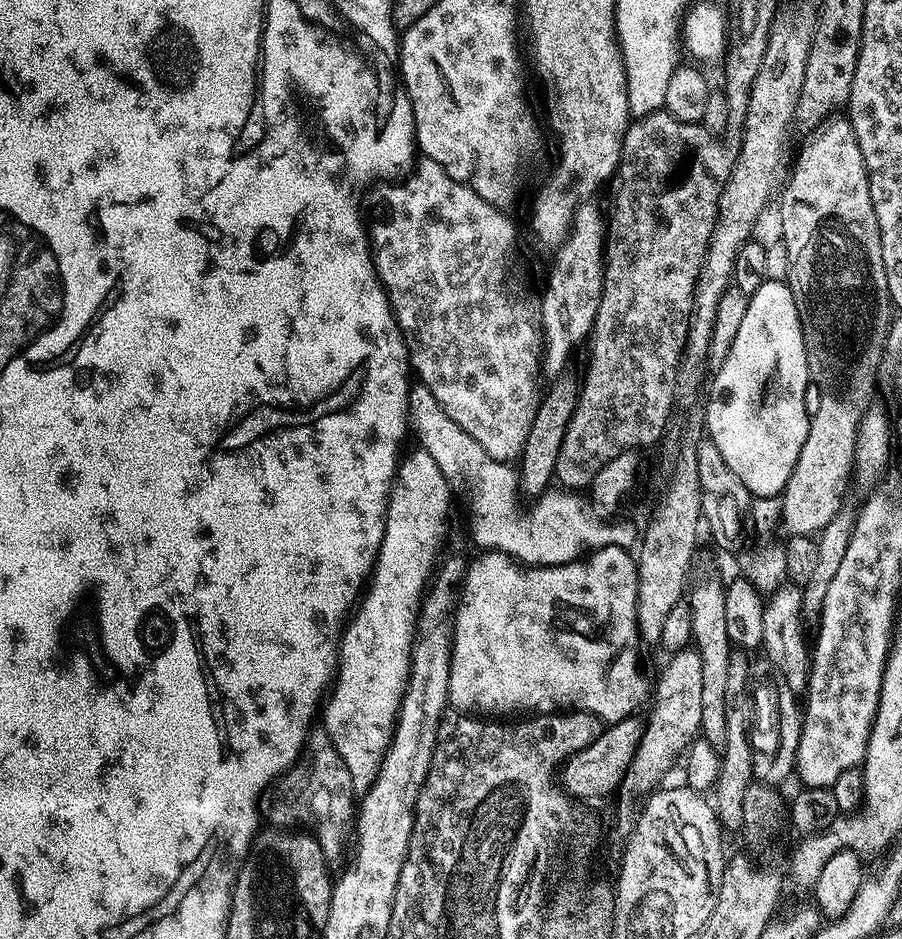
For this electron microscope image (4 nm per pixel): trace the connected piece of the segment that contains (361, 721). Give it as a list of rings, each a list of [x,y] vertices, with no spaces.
[[[413,448],[409,456],[407,453],[399,461],[396,469],[392,494],[388,497],[388,513],[384,519],[384,537],[370,577],[370,587],[363,593],[354,619],[340,637],[340,659],[334,687],[322,708],[323,731],[332,739],[338,754],[342,754],[342,762],[346,762],[346,770],[350,770],[351,789],[356,794],[368,791],[392,744],[396,717],[400,715],[400,703],[412,669],[412,645],[416,643],[418,613],[433,579],[434,569],[441,559],[440,547],[448,536],[448,515],[452,512],[454,489],[446,482],[442,470],[438,470],[438,462],[434,462],[434,457],[425,448]]]

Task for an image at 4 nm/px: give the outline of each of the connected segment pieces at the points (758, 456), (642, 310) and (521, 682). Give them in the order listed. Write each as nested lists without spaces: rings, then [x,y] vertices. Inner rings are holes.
[[[769,278],[753,296],[748,297],[745,317],[738,328],[737,336],[734,338],[728,353],[723,360],[719,361],[716,377],[712,385],[706,388],[706,403],[703,405],[704,423],[706,425],[706,436],[710,443],[718,448],[726,466],[738,476],[738,481],[753,497],[777,496],[784,491],[786,482],[790,482],[790,474],[798,462],[798,454],[802,454],[802,446],[806,443],[806,434],[810,430],[810,381],[808,378],[808,367],[806,366],[806,346],[802,338],[802,326],[798,318],[798,306],[794,306],[794,294],[790,294],[787,283],[780,278]]]
[[[667,111],[651,112],[648,116],[633,119],[629,123],[622,150],[620,151],[620,164],[614,173],[614,185],[616,184],[616,205],[610,212],[610,223],[607,225],[606,247],[604,249],[604,285],[602,286],[602,298],[598,302],[598,314],[592,323],[590,333],[590,345],[592,353],[588,356],[588,369],[582,375],[580,397],[576,403],[574,414],[570,418],[570,426],[566,426],[566,438],[562,438],[562,450],[558,450],[558,466],[555,479],[561,480],[563,487],[568,490],[584,490],[591,485],[592,480],[600,473],[602,466],[623,452],[644,450],[647,444],[652,444],[661,439],[664,429],[668,426],[668,420],[672,416],[672,406],[676,402],[678,387],[676,387],[676,375],[682,372],[681,356],[687,346],[689,324],[692,321],[693,296],[698,282],[699,272],[702,270],[706,258],[708,242],[714,234],[716,219],[719,214],[719,198],[723,194],[729,178],[732,176],[732,167],[736,165],[737,149],[728,144],[723,144],[719,135],[712,135],[699,123],[677,123],[677,128],[668,128],[670,116]]]
[[[598,548],[591,554],[568,564],[529,566],[513,560],[505,552],[484,550],[471,565],[467,565],[464,583],[460,586],[454,619],[452,621],[452,656],[450,657],[450,684],[448,703],[464,714],[483,714],[488,718],[508,718],[513,714],[556,714],[561,710],[589,712],[605,725],[629,719],[632,712],[650,696],[650,680],[640,673],[640,648],[642,641],[636,625],[636,599],[638,598],[638,574],[633,553],[627,548]]]

